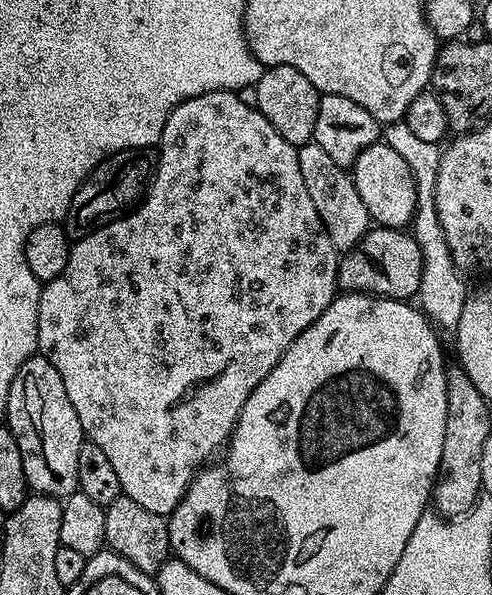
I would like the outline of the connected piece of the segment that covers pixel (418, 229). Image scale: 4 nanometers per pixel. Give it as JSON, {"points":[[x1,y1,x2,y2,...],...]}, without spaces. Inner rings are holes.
{"points":[[404,121,384,125,381,138,385,144,402,155,416,180,417,208,413,216,411,231,423,251,423,276,420,278,420,290,417,295,419,306,438,329,443,332,445,330,449,334,456,333,459,317,463,314,463,306,466,305,469,288,463,282,462,273,454,265,442,227,439,226,438,211,435,210,434,186,438,163,441,160,440,145,421,141]]}

